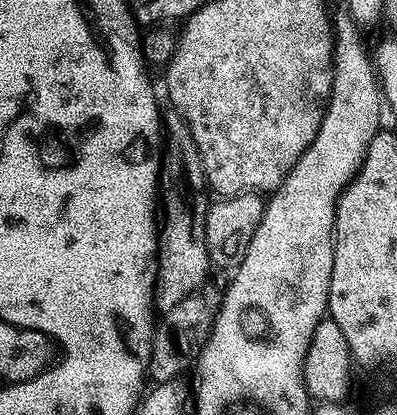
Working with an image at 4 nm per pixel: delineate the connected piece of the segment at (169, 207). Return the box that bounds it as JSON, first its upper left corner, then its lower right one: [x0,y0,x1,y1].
[153,110,211,313]

